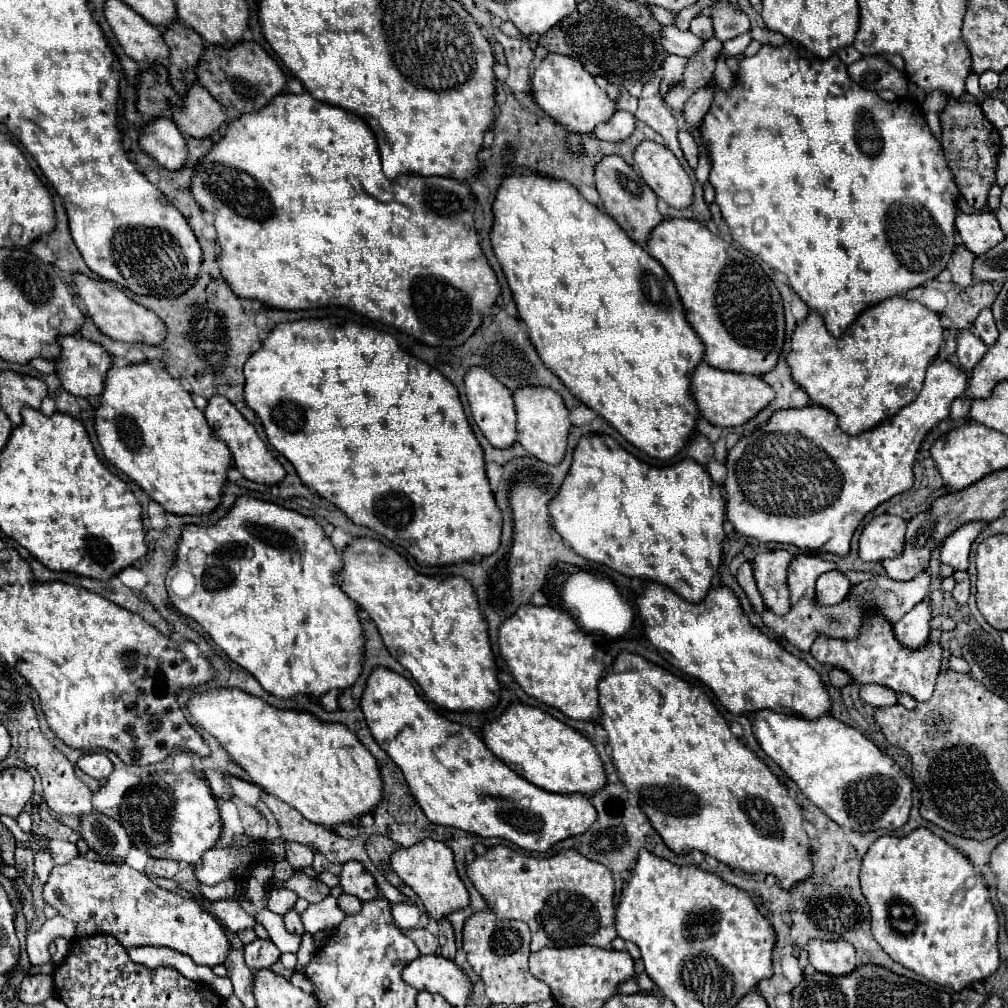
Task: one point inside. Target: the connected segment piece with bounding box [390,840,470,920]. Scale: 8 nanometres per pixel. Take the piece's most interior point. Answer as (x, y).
(428, 868)

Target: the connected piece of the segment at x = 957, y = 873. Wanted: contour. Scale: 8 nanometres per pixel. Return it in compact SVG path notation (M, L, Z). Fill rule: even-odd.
M916 828L914 832L910 832L904 838L896 838L896 836L880 836L864 854L862 860L862 868L860 868L860 886L862 886L862 894L870 906L870 916L872 916L872 934L874 940L882 946L882 950L898 964L902 964L904 968L914 970L916 974L928 978L930 982L936 982L940 986L952 986L956 992L960 992L962 988L966 988L968 984L976 982L976 980L984 980L990 974L996 972L998 968L998 946L996 946L996 938L998 938L998 916L992 908L990 896L988 896L988 888L986 884L976 876L972 864L966 860L966 856L962 856L956 848L948 846L940 836L936 836L934 832L930 832L928 828Z

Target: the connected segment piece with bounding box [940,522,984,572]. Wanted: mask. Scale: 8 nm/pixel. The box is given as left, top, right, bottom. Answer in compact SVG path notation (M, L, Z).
M970 522L962 528L958 528L954 534L946 538L940 550L940 564L950 566L954 572L956 570L966 570L968 568L968 554L970 554L970 544L978 536L978 532L984 528L980 522Z

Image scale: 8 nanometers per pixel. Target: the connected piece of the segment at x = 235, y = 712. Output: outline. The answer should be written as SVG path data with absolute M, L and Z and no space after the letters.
M208 688L200 694L194 694L186 708L192 720L222 744L222 748L240 768L246 770L254 784L296 808L310 822L322 826L352 822L360 814L372 812L382 798L382 778L378 774L374 756L344 724L322 722L310 712L274 708L240 688Z

